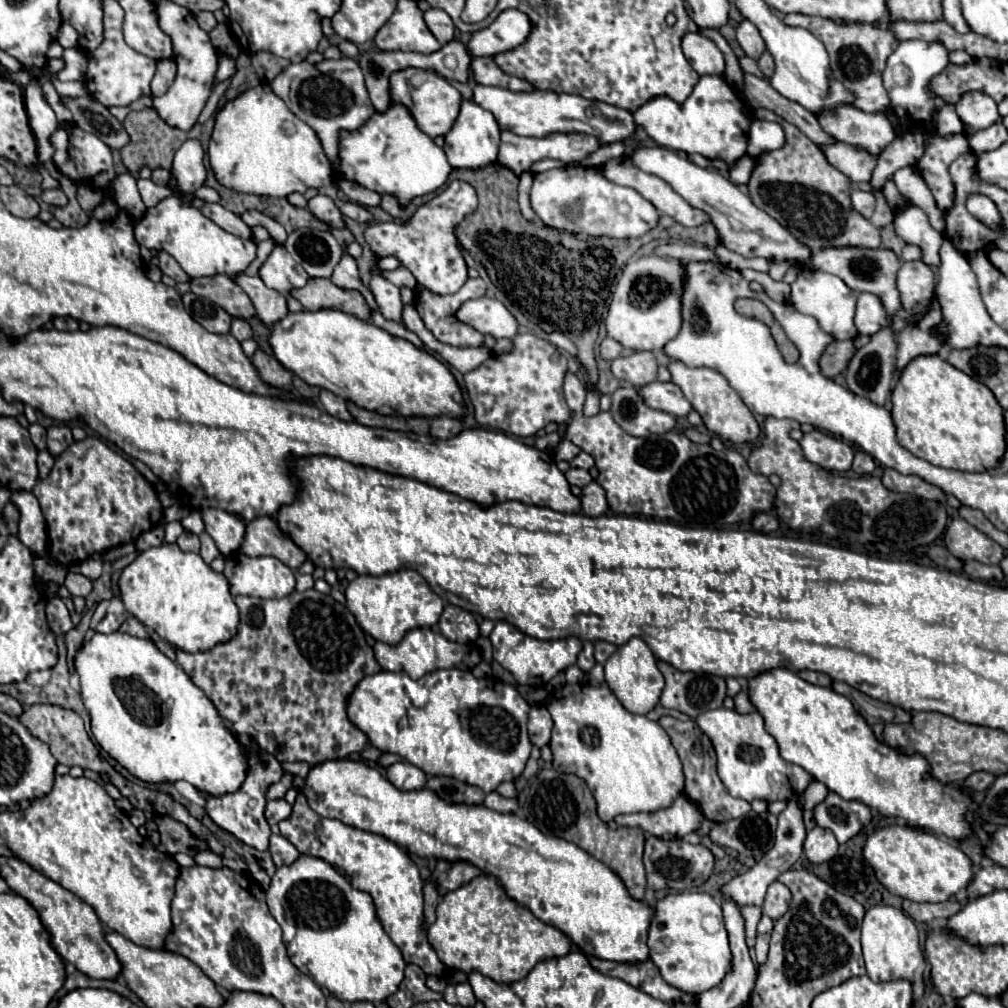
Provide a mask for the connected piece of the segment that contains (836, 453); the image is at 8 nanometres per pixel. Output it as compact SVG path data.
M819 430L803 434L801 448L809 462L835 472L847 472L855 458L853 448L849 444Z

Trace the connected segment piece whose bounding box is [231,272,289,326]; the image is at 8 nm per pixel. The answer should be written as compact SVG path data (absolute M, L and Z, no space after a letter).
M239 272L235 276L231 276L245 292L247 296L253 300L257 316L263 320L265 326L275 324L277 320L281 320L289 310L287 310L287 302L285 296L277 290L271 290L263 284L263 280L259 276L247 276L245 272Z

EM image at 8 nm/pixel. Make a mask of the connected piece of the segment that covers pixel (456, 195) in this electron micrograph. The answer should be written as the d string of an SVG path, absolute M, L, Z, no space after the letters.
M455 180L437 194L431 202L423 204L407 222L375 222L365 230L365 240L377 256L397 256L405 268L413 272L423 288L435 294L455 294L467 282L467 264L455 236L455 228L463 218L477 208L475 190L461 180Z

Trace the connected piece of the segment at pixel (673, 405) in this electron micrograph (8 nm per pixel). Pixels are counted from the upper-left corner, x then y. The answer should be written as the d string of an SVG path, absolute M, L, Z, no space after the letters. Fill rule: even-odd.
M651 382L643 388L639 388L639 394L643 396L647 406L651 406L655 410L663 410L673 416L687 416L693 410L689 400L683 396L681 388L675 386L673 382L665 382L665 384Z

